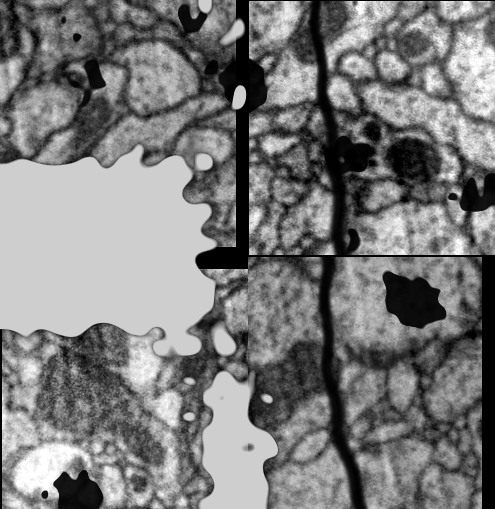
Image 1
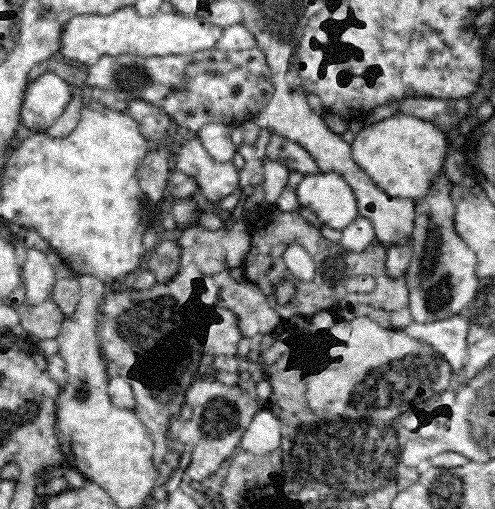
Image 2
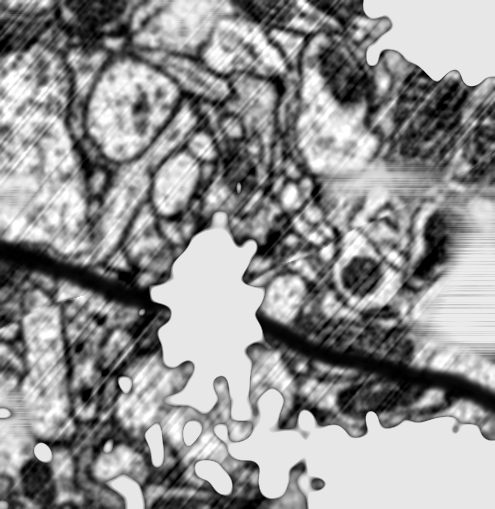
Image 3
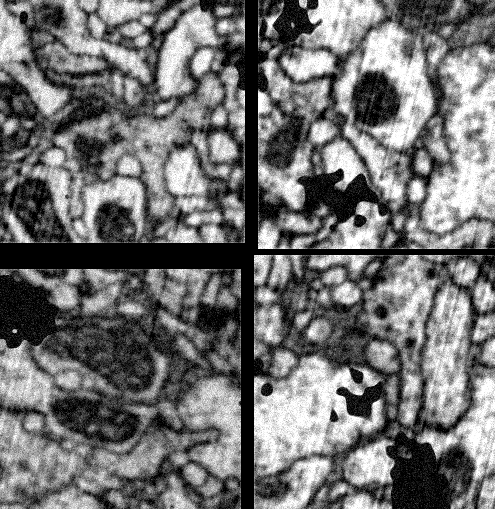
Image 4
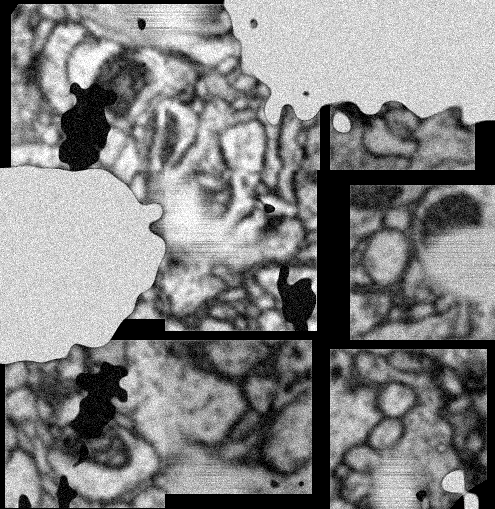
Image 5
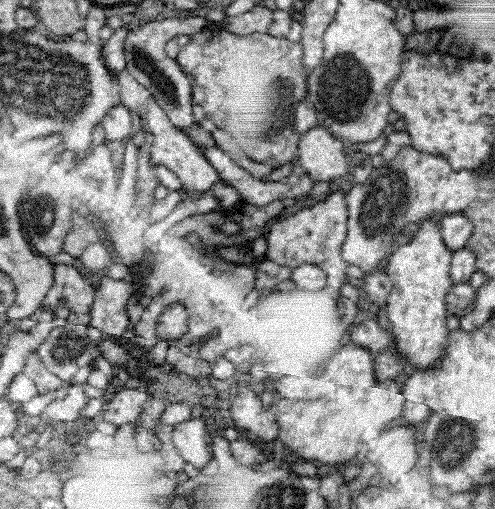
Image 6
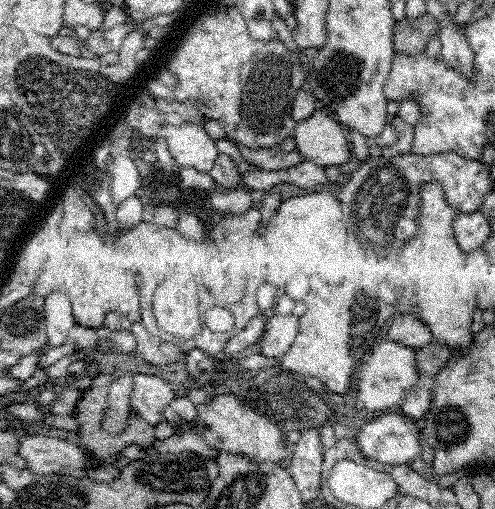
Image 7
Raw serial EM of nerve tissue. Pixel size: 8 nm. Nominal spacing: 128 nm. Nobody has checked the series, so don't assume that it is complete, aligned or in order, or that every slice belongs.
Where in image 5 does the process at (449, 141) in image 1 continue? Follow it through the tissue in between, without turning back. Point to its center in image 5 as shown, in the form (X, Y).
(305, 427)

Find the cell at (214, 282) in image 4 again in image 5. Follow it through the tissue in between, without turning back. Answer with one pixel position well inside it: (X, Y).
(243, 148)

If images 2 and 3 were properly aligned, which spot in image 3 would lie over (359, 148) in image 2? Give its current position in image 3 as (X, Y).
(124, 158)

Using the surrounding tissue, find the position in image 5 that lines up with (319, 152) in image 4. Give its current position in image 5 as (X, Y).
(372, 228)

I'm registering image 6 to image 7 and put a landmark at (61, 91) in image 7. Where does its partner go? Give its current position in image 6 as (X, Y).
(23, 61)

